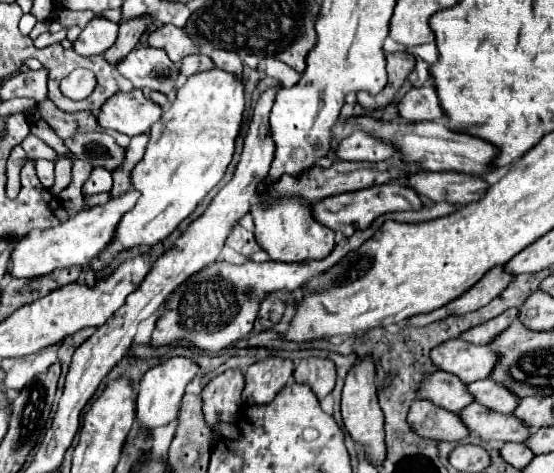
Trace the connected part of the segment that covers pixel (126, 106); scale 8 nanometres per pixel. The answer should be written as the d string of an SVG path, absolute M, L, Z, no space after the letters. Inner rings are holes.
M133 89L129 93L115 93L109 97L99 115L97 121L103 129L115 129L123 135L135 137L141 133L147 133L155 121L161 117L161 107L153 101L145 99L141 89Z

